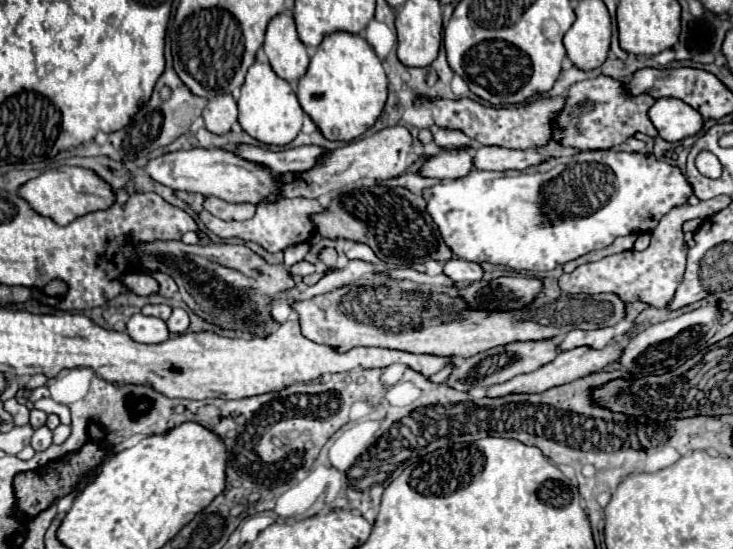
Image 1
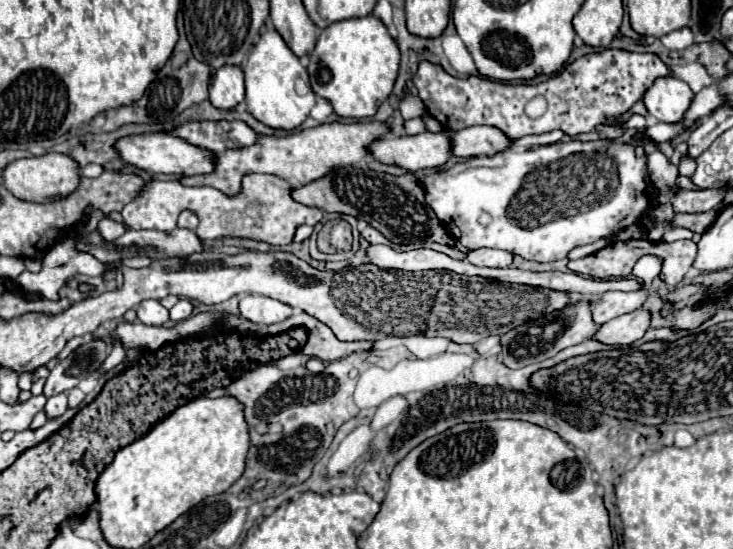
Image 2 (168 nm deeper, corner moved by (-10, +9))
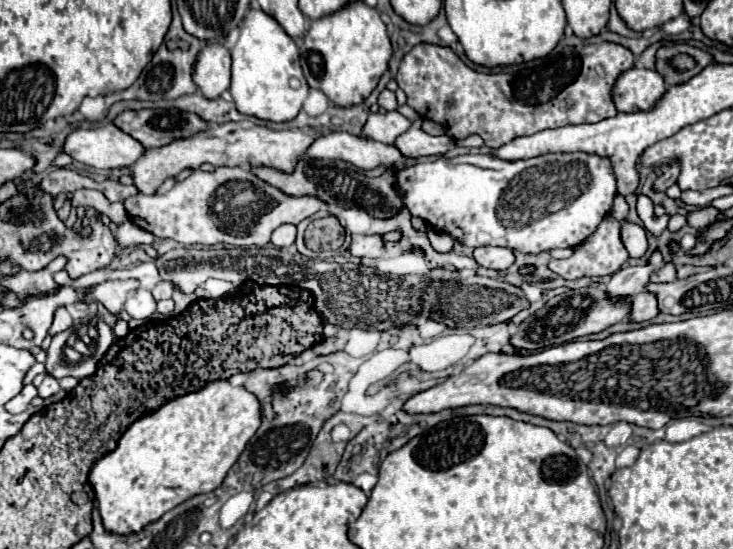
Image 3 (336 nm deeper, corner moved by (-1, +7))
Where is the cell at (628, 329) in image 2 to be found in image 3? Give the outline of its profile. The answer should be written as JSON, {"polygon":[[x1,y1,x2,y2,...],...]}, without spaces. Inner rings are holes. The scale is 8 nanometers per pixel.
{"polygon":[[642,291,632,299,632,321,650,321,652,317,656,317,660,313,658,309,658,299,654,299,654,295,650,295,650,291]]}

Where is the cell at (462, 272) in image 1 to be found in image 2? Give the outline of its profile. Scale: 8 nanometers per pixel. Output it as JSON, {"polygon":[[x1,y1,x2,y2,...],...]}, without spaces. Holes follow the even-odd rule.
{"polygon":[[475,249,467,251,467,261,479,267,509,267,513,255,501,249]]}

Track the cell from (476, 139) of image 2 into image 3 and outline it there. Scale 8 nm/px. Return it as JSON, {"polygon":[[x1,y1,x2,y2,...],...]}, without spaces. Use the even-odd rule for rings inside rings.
{"polygon":[[416,119,412,127,398,135,394,141,394,147,402,153,406,159,416,159,416,157,430,157,430,155,444,155,448,153,450,147,454,147,452,139,448,135,442,137,432,137,420,129,422,119]]}

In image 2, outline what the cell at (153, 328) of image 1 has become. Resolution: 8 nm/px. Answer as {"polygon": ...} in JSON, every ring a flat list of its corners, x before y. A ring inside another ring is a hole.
{"polygon":[[147,299,147,301,141,301,139,307,137,307,137,319,143,323,143,325,163,325,169,321,169,311,155,299]]}

